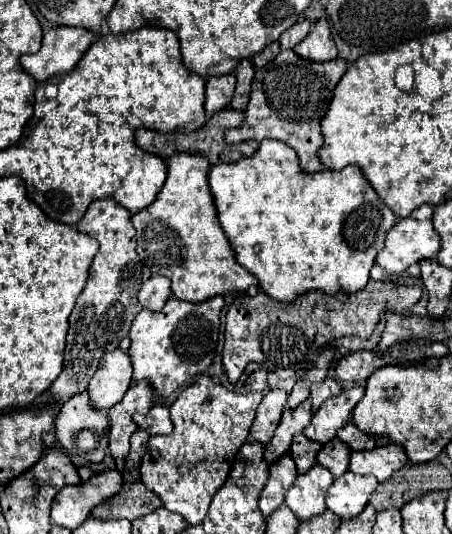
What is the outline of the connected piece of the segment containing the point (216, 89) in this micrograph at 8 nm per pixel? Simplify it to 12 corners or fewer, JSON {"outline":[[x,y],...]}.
{"outline":[[235,75],[207,79],[207,117],[227,107],[235,91]]}

